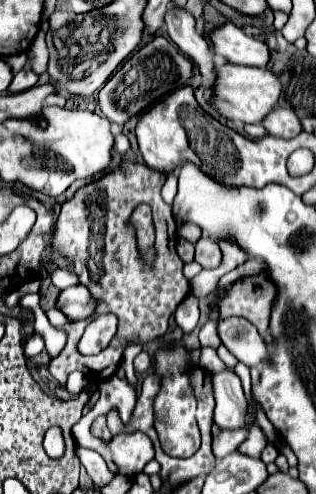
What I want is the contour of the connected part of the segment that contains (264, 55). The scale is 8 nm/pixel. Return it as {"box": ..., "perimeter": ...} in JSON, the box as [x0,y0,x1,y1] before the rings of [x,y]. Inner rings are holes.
{"box":[208,23,268,67],"perimeter":[[[224,23],[208,33],[208,41],[212,45],[214,55],[228,59],[236,65],[264,67],[268,63],[268,47],[266,43],[248,37],[232,23]]]}

